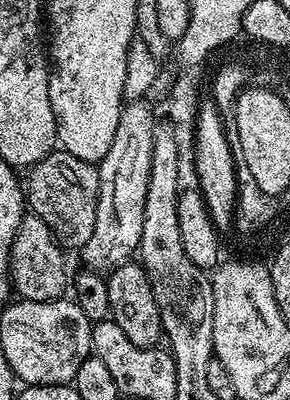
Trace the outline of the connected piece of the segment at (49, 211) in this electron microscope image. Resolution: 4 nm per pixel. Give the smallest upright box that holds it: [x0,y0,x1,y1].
[25,149,99,249]

